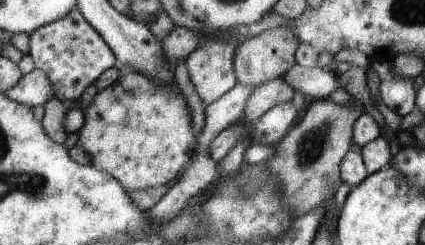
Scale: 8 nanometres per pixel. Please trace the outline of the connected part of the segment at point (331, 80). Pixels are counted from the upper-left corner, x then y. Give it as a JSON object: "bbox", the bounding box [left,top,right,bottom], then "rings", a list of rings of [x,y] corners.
{"bbox":[275,63,340,99],"rings":[[[295,63],[275,79],[285,81],[293,90],[299,90],[305,96],[325,99],[335,88],[340,88],[337,82],[339,76],[334,68],[307,68]]]}

